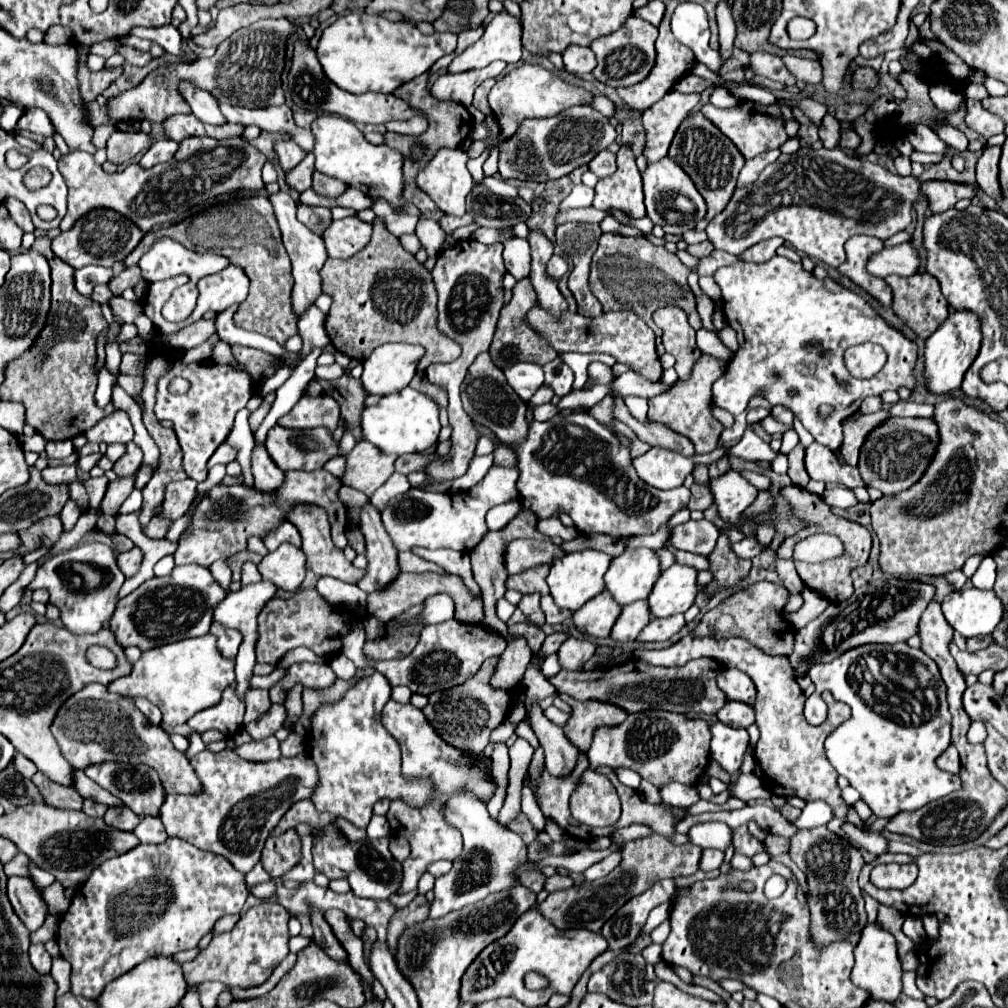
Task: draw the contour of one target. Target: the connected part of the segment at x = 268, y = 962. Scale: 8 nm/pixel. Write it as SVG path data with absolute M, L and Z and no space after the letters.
M264 902L252 906L246 914L240 916L236 926L230 932L222 932L212 938L212 942L200 950L200 954L182 964L184 978L190 986L200 984L204 980L220 980L226 986L250 988L264 984L272 970L288 956L288 920L290 914L276 902Z

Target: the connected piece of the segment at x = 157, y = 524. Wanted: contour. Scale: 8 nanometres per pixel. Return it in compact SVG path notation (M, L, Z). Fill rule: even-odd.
M160 518L160 520L152 520L150 526L142 528L142 532L144 532L148 538L166 538L166 532L170 530L170 526L172 526L172 520Z

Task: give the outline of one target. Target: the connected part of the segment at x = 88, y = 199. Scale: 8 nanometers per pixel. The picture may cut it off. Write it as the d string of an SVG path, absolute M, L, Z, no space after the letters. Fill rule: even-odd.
M236 136L226 142L214 138L186 138L180 142L176 156L170 162L152 166L148 170L138 164L130 164L122 172L108 174L94 162L90 154L70 152L58 160L58 170L68 186L68 214L60 222L60 230L70 230L76 218L84 216L96 206L112 208L140 226L140 230L152 230L154 226L172 224L184 218L184 214L214 196L230 194L236 190L260 192L264 188L260 170L264 164L264 154L252 146L248 140Z

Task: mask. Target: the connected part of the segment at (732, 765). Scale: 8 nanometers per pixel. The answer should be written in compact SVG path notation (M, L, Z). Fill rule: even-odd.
M716 720L710 724L710 734L712 734L712 742L710 742L712 758L716 758L716 762L726 772L730 774L738 772L750 740L748 732L744 728L734 728Z

